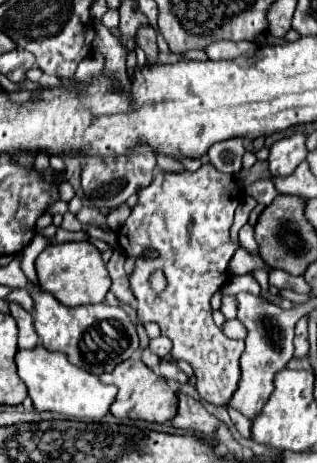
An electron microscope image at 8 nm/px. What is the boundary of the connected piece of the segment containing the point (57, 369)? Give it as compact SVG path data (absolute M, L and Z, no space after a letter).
M42 345L36 349L22 349L16 353L16 367L20 379L28 387L28 397L34 403L36 411L50 411L66 415L74 421L100 423L104 415L110 411L110 405L116 399L116 387L104 385L100 379L76 365L72 365L66 355L50 353Z

